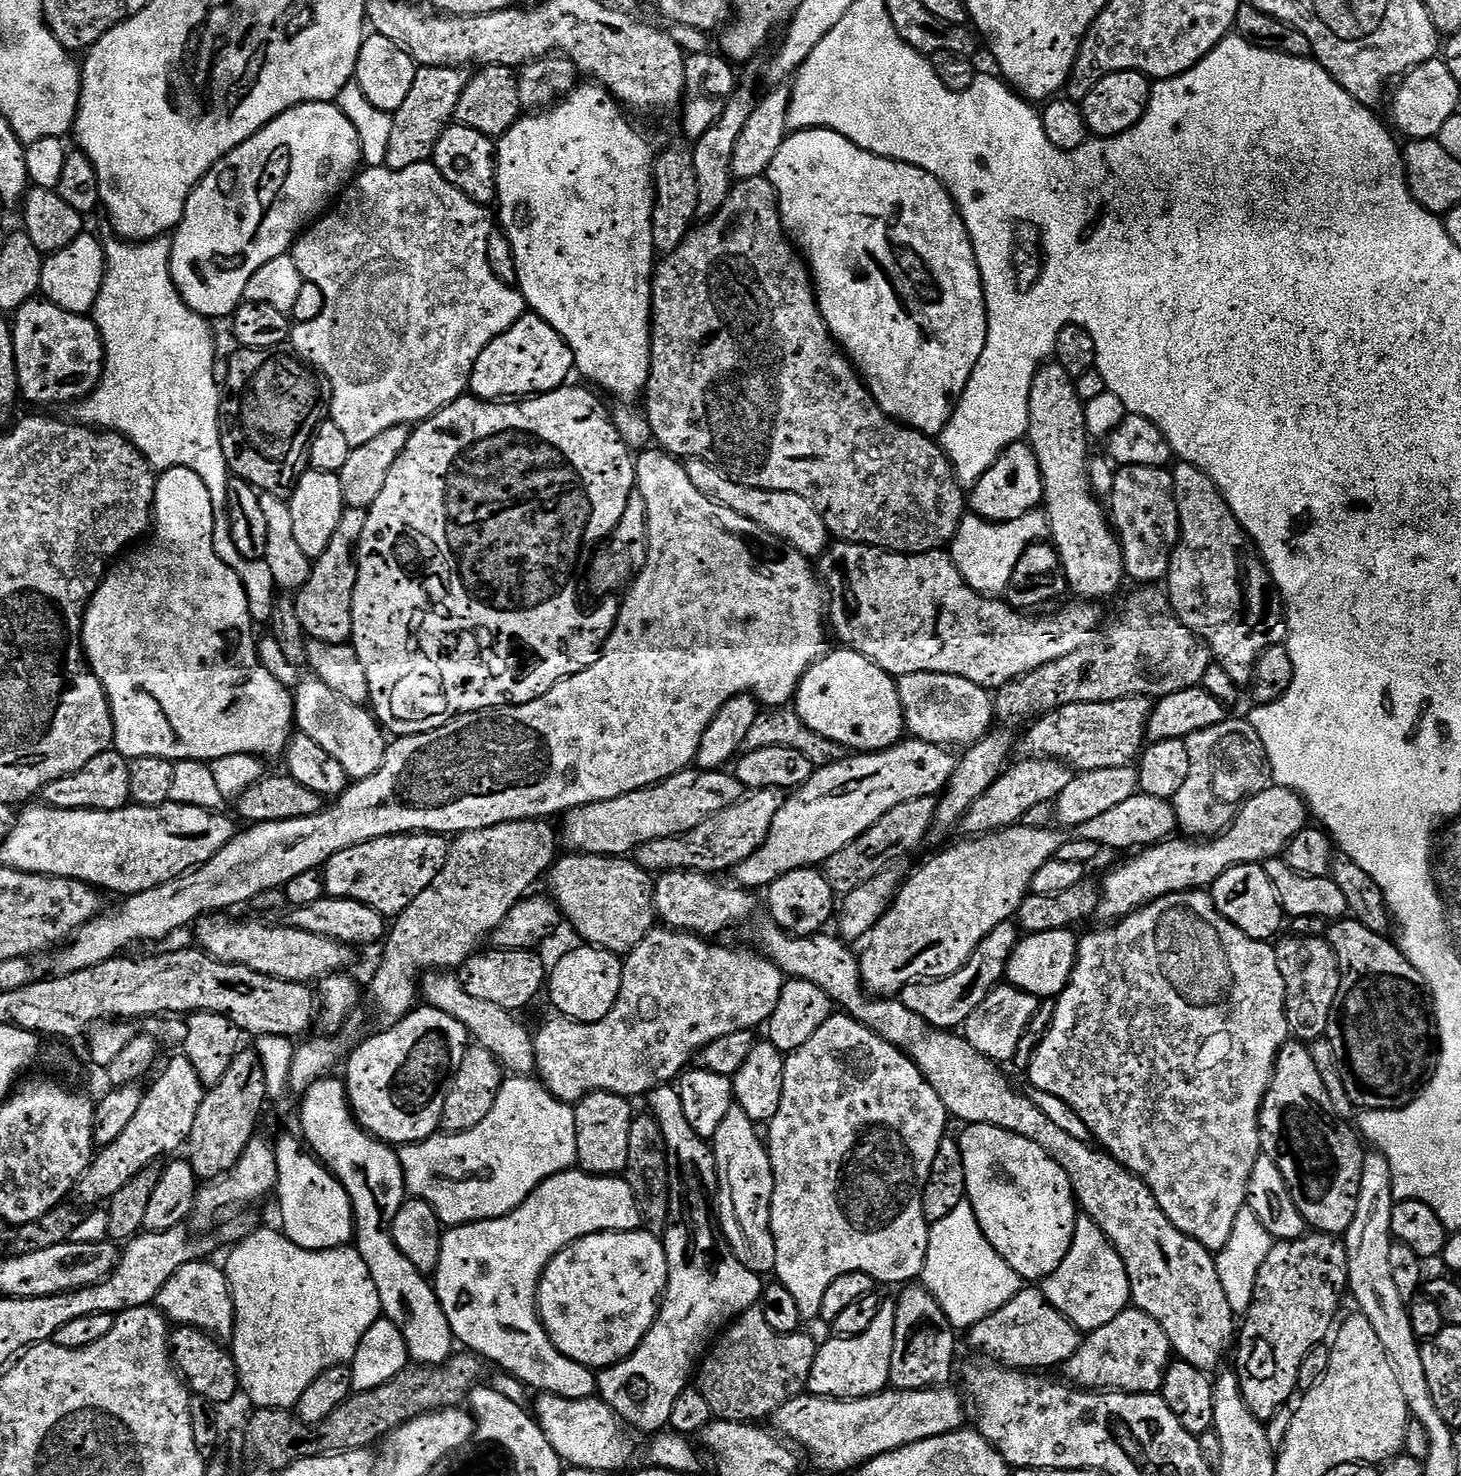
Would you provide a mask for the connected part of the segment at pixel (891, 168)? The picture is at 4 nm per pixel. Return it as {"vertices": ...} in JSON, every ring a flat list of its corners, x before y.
{"vertices":[[806,128,785,136,778,154,774,154,774,162,770,162,766,178,774,186,776,199,780,201,780,223,784,225,785,233,806,253,806,260,814,277,820,313,832,333,832,339,858,369,859,375,868,385,868,391,876,400,876,405,893,420,899,420,909,428,924,432,930,437,939,437,952,417,952,411,956,409,956,401,964,393,964,387,972,376,978,358,982,358,988,333,984,283,972,249,972,240,968,236,964,219,956,209,956,201,944,189,944,183,918,166,862,150,857,144,829,128]]}

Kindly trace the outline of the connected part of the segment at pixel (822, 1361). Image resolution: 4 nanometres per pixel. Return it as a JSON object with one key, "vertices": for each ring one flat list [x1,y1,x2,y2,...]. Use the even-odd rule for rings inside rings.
{"vertices":[[881,1303,878,1318,870,1322,866,1334,831,1338,816,1349,814,1370,810,1370,807,1391,814,1396,829,1396,831,1400,866,1398,889,1387,890,1358,894,1354,894,1320,896,1305]]}

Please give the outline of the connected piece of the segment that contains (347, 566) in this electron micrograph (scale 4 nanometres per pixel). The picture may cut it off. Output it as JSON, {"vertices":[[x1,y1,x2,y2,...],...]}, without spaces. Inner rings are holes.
{"vertices":[[345,507,338,530,330,538,330,546,312,560,308,580,295,593,296,617,304,627,305,637,324,643,342,644,352,635,352,590,356,585,356,553,360,534,366,522,363,508]]}

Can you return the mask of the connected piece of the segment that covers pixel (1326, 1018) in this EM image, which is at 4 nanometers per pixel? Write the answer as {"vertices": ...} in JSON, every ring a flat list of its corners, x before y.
{"vertices":[[1295,934,1289,937,1289,940,1281,939,1275,945,1278,970,1282,970,1288,991,1288,1027,1291,1035,1300,1042,1325,1039,1329,1035,1328,1023,1332,1020,1332,1011,1335,1008,1337,1011,1342,996,1340,963,1336,951,1322,937]]}

